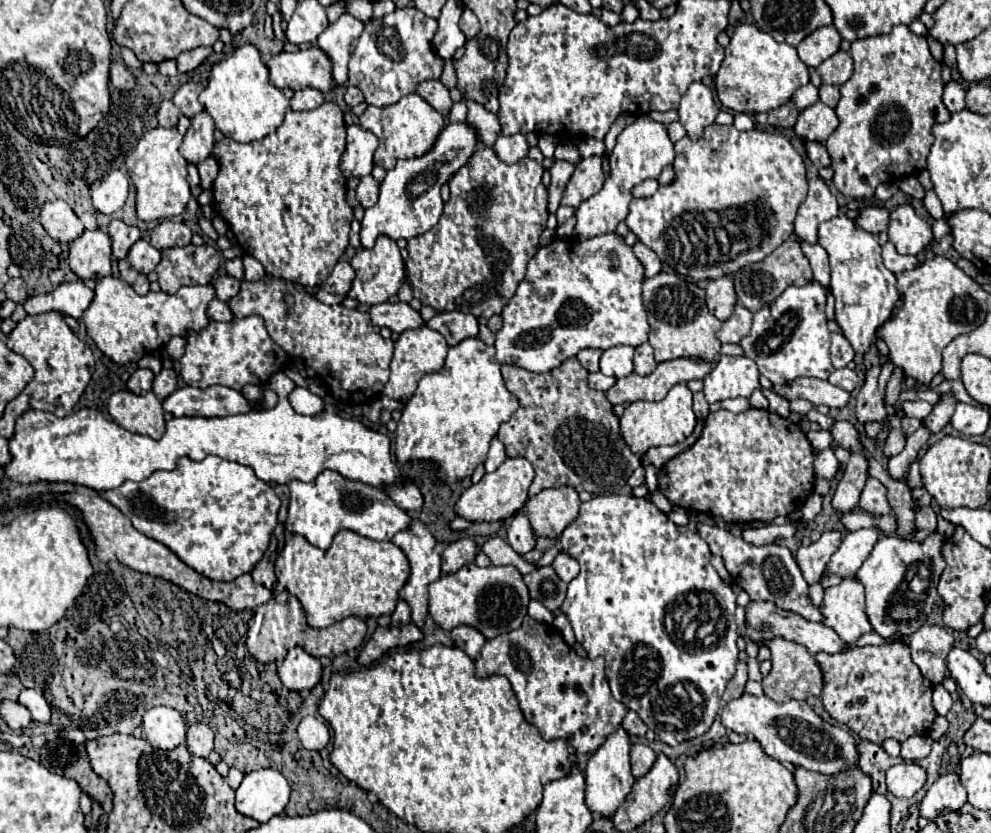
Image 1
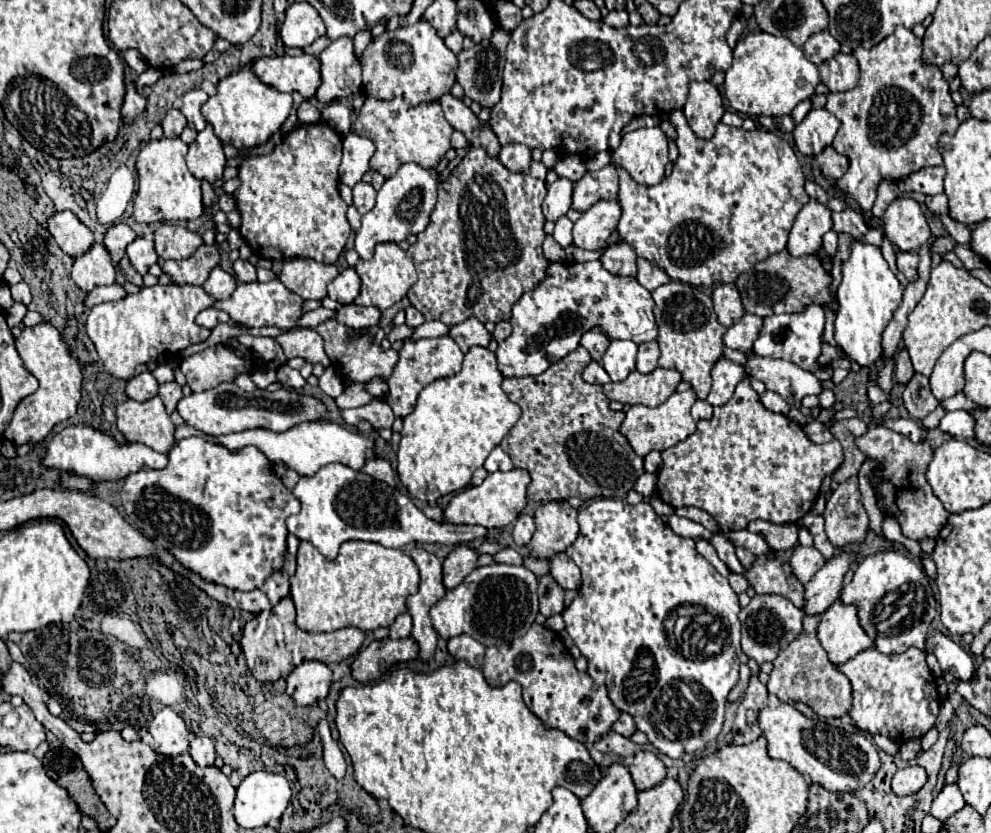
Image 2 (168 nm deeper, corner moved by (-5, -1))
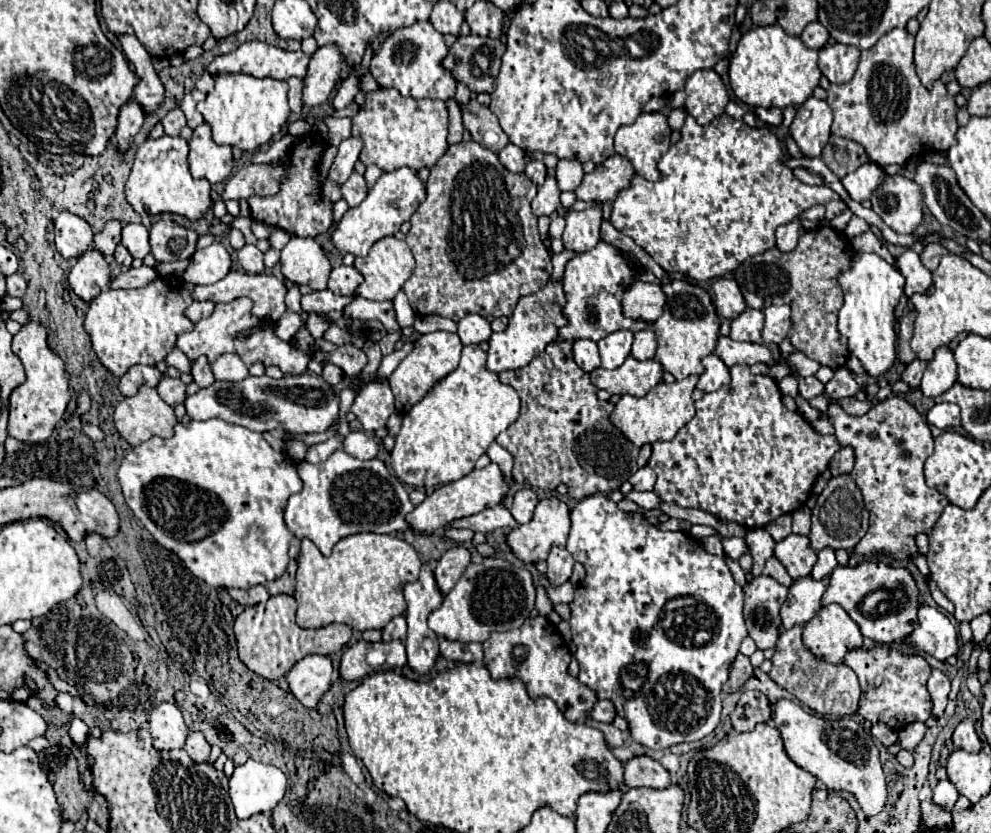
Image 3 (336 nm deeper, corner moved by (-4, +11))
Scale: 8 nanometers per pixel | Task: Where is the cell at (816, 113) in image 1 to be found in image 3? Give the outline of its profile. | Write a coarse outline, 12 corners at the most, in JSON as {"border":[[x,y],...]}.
{"border":[[810,96],[790,134],[804,156],[820,156],[830,138],[832,108]]}

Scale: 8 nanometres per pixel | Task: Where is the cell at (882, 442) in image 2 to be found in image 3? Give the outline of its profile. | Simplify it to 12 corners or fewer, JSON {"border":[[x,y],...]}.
{"border":[[900,396],[864,416],[836,404],[838,442],[870,528],[854,550],[916,552],[948,504],[924,482],[934,444]]}

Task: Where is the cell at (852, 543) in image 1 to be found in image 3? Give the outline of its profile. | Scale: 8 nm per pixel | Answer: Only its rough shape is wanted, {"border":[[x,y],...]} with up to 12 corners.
{"border":[[828,576],[794,580],[782,630],[806,624],[822,608]]}

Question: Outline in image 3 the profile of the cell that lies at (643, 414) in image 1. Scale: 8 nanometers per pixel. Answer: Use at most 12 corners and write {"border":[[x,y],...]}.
{"border":[[692,374],[624,394],[610,420],[638,448],[694,418]]}

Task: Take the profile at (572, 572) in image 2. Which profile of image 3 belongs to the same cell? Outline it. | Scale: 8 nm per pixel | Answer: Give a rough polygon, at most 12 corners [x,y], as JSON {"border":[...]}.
{"border":[[554,546],[548,554],[552,586],[568,582],[574,558],[566,548]]}

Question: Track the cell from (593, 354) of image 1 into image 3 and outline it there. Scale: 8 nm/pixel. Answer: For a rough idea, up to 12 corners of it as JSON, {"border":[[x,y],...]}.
{"border":[[602,240],[568,260],[558,340],[650,328],[622,314],[638,280]]}

